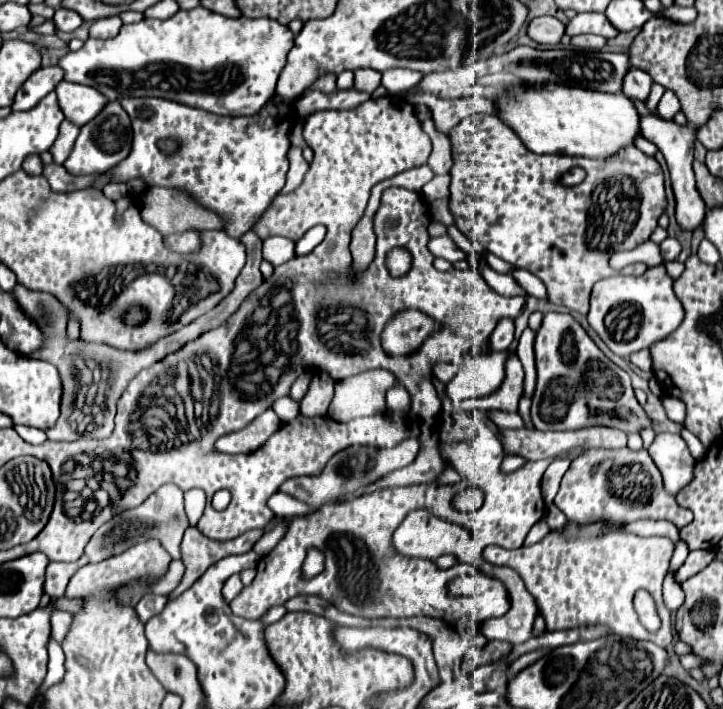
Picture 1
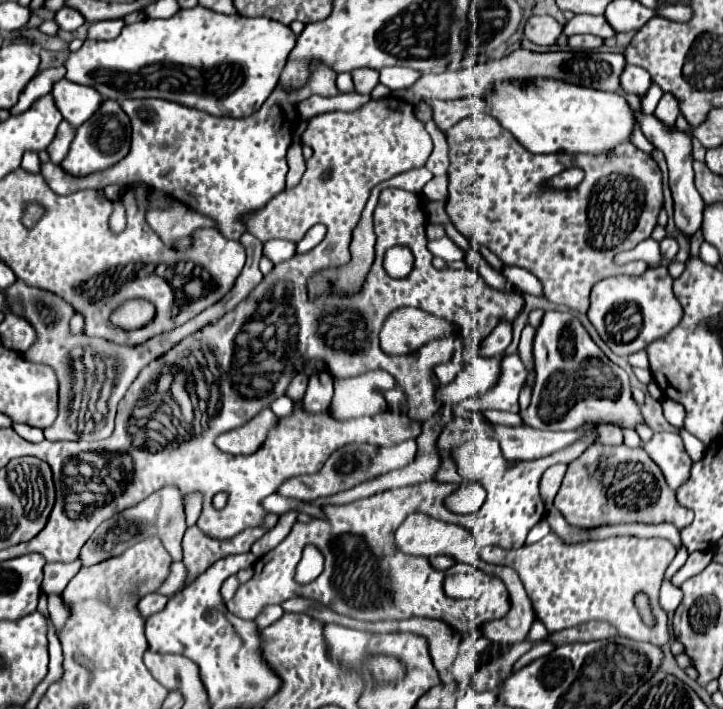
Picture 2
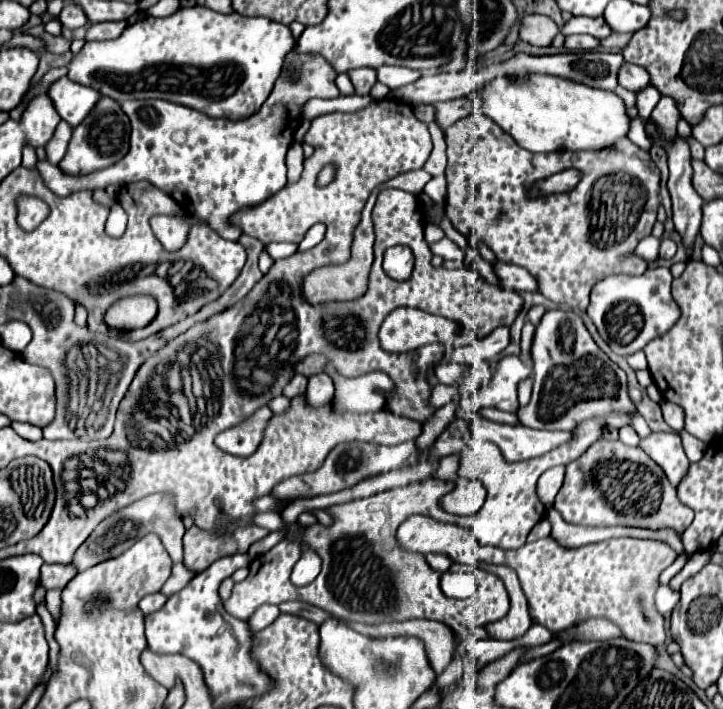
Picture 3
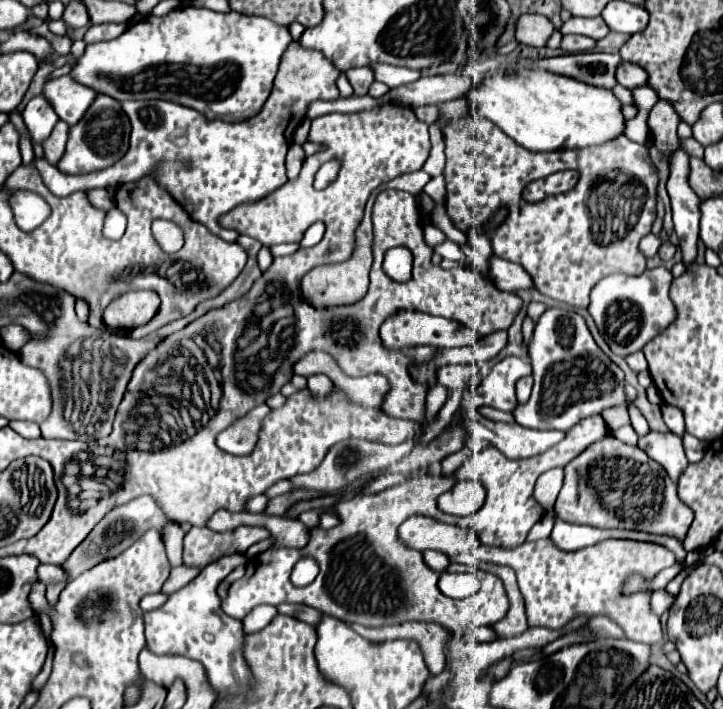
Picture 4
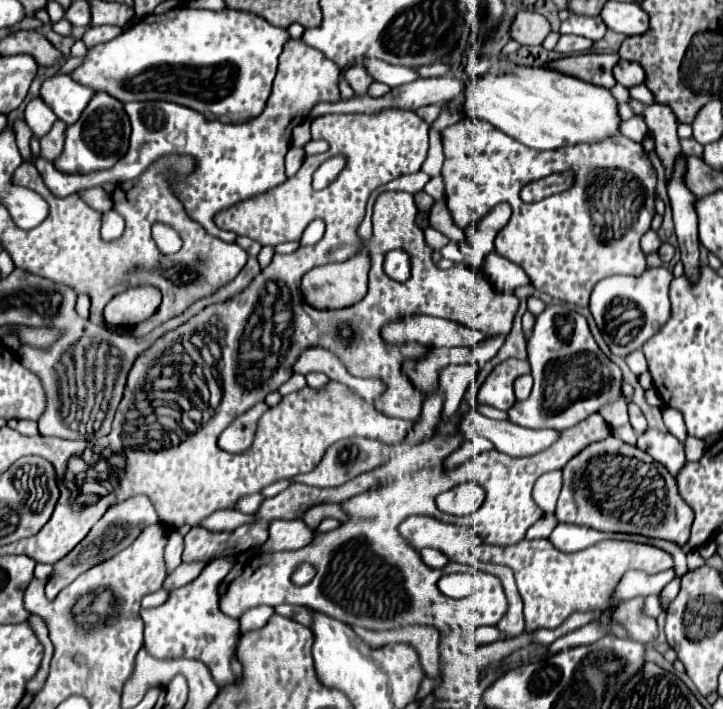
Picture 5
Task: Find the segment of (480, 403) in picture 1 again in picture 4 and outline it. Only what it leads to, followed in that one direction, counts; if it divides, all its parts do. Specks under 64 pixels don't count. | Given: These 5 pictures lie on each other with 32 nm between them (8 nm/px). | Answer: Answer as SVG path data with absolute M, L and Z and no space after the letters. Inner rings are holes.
M511 356L501 360L492 367L490 376L484 380L484 394L480 394L480 392L474 394L470 408L480 408L484 404L484 406L492 406L492 408L498 408L498 410L504 410L504 412L512 412L518 404L516 402L516 392L514 392L516 380L522 378L522 376L528 376L530 372L532 372L530 364L518 357Z

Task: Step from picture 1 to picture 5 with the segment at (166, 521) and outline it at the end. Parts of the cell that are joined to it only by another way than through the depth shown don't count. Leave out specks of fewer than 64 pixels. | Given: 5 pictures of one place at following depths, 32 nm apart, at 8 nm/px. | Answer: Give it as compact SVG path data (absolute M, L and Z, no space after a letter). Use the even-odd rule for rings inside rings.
M132 496L124 502L108 508L108 512L94 524L94 528L90 530L84 540L67 556L53 565L53 575L46 584L46 598L54 598L58 592L68 586L74 578L78 578L82 572L86 572L88 568L108 560L110 556L118 554L120 550L124 550L128 544L134 542L134 538L138 538L138 534L146 526L156 524L156 522L158 522L158 514L154 512L154 506L150 504L148 496ZM170 528L168 531L168 541L164 550L164 562L166 562L166 570L172 572L182 562L184 540L183 536L175 528Z

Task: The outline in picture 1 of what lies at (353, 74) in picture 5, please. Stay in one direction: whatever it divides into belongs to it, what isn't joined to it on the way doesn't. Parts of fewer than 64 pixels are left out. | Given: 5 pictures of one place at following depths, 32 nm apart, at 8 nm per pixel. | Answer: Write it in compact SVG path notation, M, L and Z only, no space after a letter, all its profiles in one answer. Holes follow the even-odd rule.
M360 70L360 92L372 94L380 86L380 72Z

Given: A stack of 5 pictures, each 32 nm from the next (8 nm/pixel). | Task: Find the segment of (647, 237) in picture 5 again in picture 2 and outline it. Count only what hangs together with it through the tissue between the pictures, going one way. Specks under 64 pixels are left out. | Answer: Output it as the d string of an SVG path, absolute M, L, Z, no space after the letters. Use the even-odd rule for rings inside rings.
M646 238L646 240L642 240L634 250L618 253L618 256L616 256L616 260L618 260L620 264L630 262L630 260L643 260L649 266L658 265L661 259L659 243L652 240L652 238Z

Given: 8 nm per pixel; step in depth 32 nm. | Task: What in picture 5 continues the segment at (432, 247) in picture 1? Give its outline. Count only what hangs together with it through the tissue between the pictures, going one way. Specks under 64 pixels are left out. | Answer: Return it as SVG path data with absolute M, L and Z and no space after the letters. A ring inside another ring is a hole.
M448 244L448 246L444 246L442 250L440 250L440 254L444 256L444 258L448 258L448 260L454 260L456 264L460 264L460 262L464 262L466 258L464 258L464 254L458 250L458 246L456 244Z

